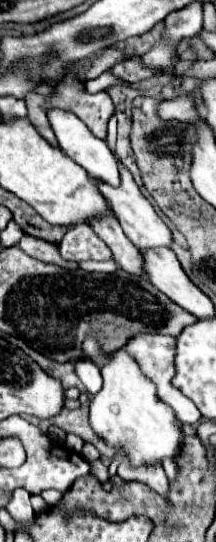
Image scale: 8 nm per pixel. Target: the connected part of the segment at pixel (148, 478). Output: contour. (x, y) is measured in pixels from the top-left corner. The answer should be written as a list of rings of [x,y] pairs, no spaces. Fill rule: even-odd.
[[[122,463],[118,467],[118,475],[124,479],[124,481],[140,481],[144,485],[148,485],[150,489],[154,489],[156,493],[160,493],[162,497],[168,497],[168,489],[170,489],[170,481],[164,473],[162,467],[138,467],[138,469],[132,469],[128,467],[128,463]]]

